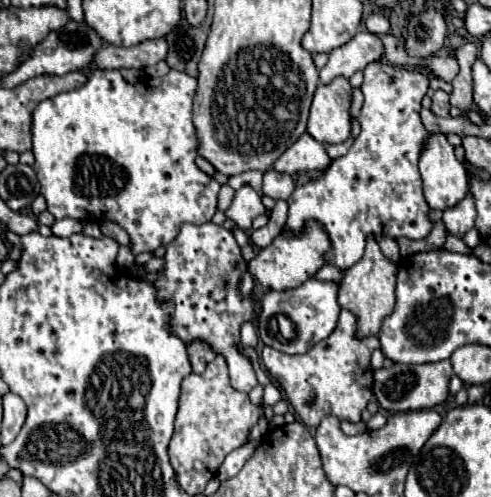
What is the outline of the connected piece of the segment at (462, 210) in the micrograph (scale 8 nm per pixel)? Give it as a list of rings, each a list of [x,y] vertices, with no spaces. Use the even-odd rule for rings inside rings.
[[[467,193],[455,207],[449,207],[443,211],[443,221],[447,225],[447,231],[461,237],[475,225],[475,201],[473,195]]]

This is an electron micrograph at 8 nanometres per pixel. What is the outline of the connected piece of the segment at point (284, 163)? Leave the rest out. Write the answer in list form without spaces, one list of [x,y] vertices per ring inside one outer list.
[[[303,133],[297,143],[293,143],[277,161],[275,169],[279,173],[289,173],[295,175],[299,171],[313,171],[313,169],[325,169],[331,163],[327,157],[325,147],[315,141],[309,133]]]

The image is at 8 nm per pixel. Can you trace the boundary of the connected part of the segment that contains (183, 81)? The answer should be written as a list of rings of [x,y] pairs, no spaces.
[[[93,69],[91,77],[87,79],[87,83],[83,87],[65,91],[65,93],[59,93],[57,97],[41,101],[37,105],[37,109],[33,111],[33,127],[31,127],[33,153],[35,153],[33,171],[41,183],[41,195],[47,201],[47,211],[53,213],[55,219],[73,217],[73,219],[81,219],[81,221],[101,221],[105,217],[105,221],[119,223],[129,233],[133,255],[139,255],[145,251],[155,251],[157,247],[171,243],[171,239],[175,239],[175,235],[179,233],[181,223],[201,225],[201,223],[211,221],[211,217],[217,211],[217,193],[219,193],[221,185],[213,177],[205,175],[195,165],[195,157],[197,157],[197,139],[195,139],[195,127],[193,127],[195,89],[197,89],[197,79],[187,73],[181,73],[181,71],[169,71],[163,77],[149,77],[145,81],[137,81],[131,85],[115,69]]]

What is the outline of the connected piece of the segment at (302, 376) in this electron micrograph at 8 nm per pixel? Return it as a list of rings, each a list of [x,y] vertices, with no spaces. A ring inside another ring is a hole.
[[[341,311],[335,331],[303,355],[287,355],[277,349],[263,347],[261,359],[267,371],[279,381],[295,413],[309,427],[317,427],[319,419],[327,415],[335,415],[349,423],[359,423],[361,411],[367,407],[369,401],[375,401],[375,395],[371,391],[373,369],[369,365],[369,359],[371,353],[379,349],[379,341],[375,337],[359,341],[353,337],[353,333],[355,315],[351,315],[349,311]]]

